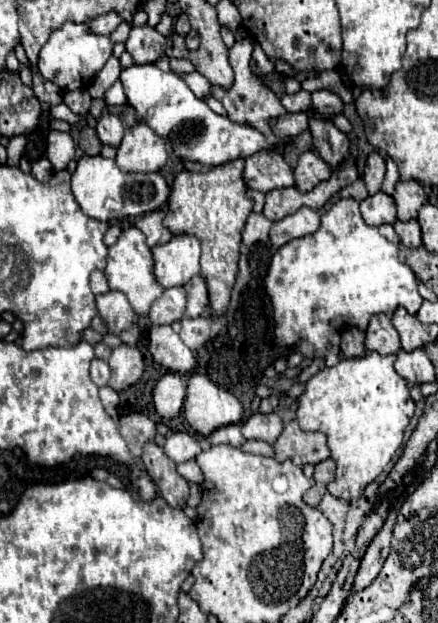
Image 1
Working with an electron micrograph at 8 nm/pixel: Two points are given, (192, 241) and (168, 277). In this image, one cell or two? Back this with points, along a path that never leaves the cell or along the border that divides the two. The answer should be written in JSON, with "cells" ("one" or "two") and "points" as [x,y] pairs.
{"cells":"one","points":[[195,249]]}

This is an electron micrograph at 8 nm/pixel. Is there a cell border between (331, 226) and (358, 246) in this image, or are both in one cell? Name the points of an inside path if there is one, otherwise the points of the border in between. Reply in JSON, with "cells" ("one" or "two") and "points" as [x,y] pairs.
{"cells":"one","points":[[343,239]]}

